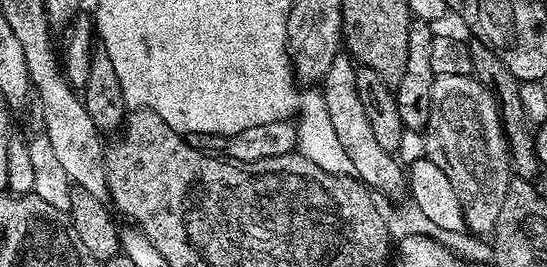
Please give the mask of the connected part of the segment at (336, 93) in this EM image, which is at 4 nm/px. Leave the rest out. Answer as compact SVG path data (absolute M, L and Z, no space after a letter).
M339 55L332 59L328 75L324 75L320 83L320 92L328 127L336 131L336 139L340 139L340 147L344 147L344 155L348 155L354 168L353 176L375 194L387 193L390 197L398 197L402 193L403 196L408 189L407 174L403 166L402 169L398 166L395 154L376 143L372 127L364 115L364 106L360 104L360 91L356 91L356 65L349 56Z

